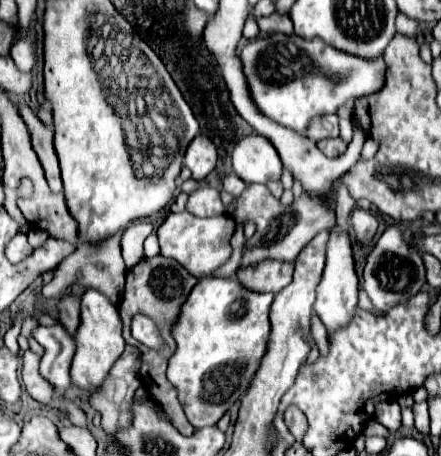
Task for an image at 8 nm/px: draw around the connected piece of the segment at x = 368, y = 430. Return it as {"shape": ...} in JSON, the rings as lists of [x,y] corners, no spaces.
{"shape":[[[373,420],[373,422],[369,422],[369,424],[365,426],[363,434],[365,434],[365,436],[383,436],[383,438],[387,438],[387,436],[389,436],[389,430],[387,430],[385,426],[381,426],[377,420]]]}

